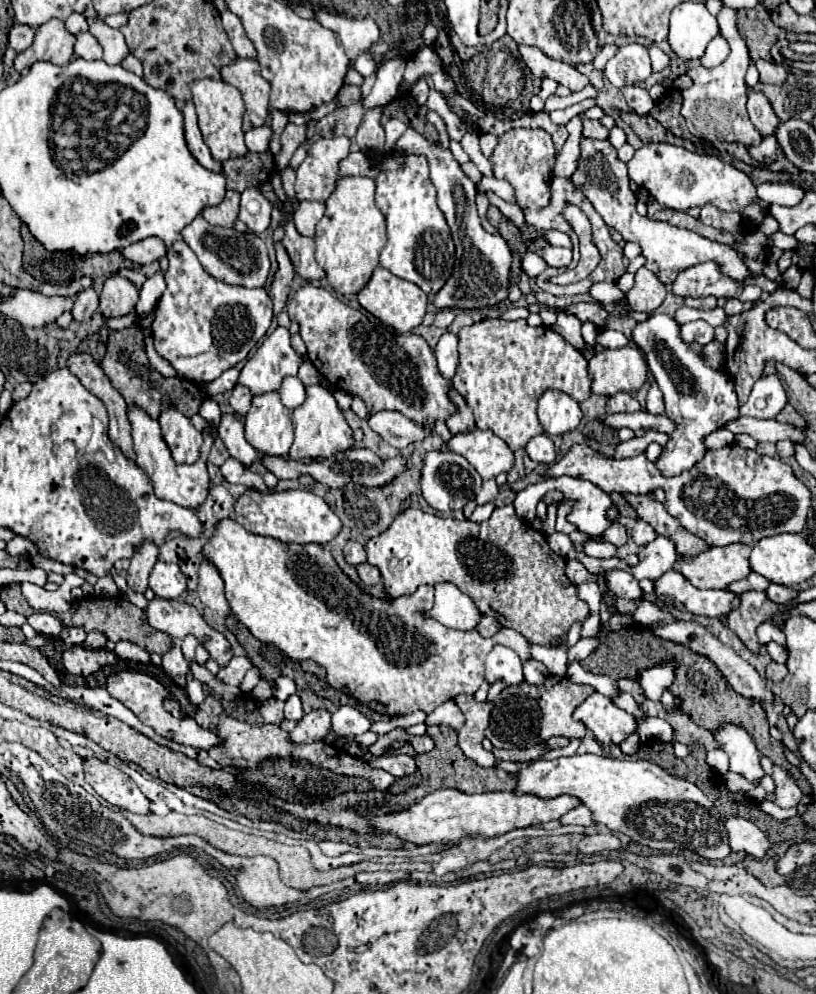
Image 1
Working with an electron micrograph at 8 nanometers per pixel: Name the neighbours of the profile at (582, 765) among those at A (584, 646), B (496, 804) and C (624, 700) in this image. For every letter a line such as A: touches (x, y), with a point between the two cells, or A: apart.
A: apart
B: touches (547, 797)
C: apart

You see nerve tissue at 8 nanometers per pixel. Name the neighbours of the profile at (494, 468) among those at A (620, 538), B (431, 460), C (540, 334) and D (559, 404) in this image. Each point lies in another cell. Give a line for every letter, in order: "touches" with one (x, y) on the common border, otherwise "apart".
A: apart
B: touches (467, 460)
C: touches (497, 436)
D: apart

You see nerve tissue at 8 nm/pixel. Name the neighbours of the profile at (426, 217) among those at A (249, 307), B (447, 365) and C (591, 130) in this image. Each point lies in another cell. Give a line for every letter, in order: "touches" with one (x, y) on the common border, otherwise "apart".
A: apart
B: apart
C: apart

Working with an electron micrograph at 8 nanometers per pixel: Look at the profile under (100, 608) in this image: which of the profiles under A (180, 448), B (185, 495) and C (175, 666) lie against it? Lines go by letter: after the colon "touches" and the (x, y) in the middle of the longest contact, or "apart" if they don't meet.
A: apart
B: apart
C: touches (169, 648)

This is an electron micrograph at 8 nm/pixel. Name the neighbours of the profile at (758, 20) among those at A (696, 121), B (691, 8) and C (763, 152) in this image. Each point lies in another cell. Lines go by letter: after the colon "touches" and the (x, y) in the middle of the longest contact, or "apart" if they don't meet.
A: touches (743, 37)
B: apart
C: apart

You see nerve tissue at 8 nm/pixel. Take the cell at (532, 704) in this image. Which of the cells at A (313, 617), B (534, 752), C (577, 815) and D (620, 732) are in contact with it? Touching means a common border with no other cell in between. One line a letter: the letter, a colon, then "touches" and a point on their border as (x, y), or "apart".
A: touches (463, 693)
B: touches (520, 748)
C: apart
D: touches (575, 709)

